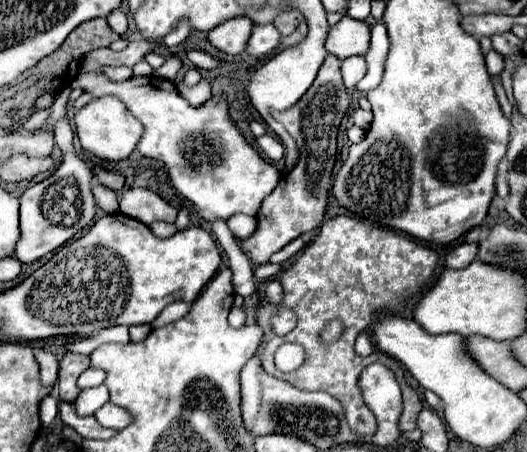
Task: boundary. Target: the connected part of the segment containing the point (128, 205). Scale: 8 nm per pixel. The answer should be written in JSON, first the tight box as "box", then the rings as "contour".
{"box":[120,188,176,226],"contour":[[[130,188],[120,198],[120,212],[144,222],[150,226],[156,220],[174,222],[176,220],[176,208],[172,208],[168,202],[164,202],[158,194],[154,194],[148,188]]]}

